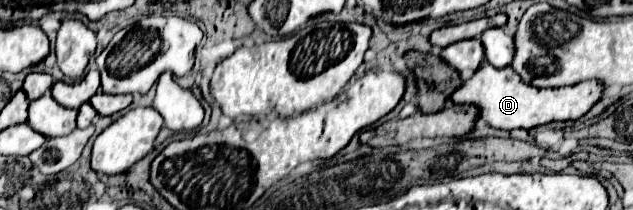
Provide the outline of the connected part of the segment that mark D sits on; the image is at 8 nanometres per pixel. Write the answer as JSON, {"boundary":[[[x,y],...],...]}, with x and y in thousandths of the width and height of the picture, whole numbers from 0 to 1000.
{"boundary":[[[760,305],[754,343],[712,448],[709,476],[716,495],[754,505],[757,571],[769,581],[776,610],[810,619],[810,610],[842,610],[880,571],[912,571],[949,467],[949,448],[953,419],[940,381],[889,419],[845,419],[826,400],[807,324],[779,324],[776,305]]]}

